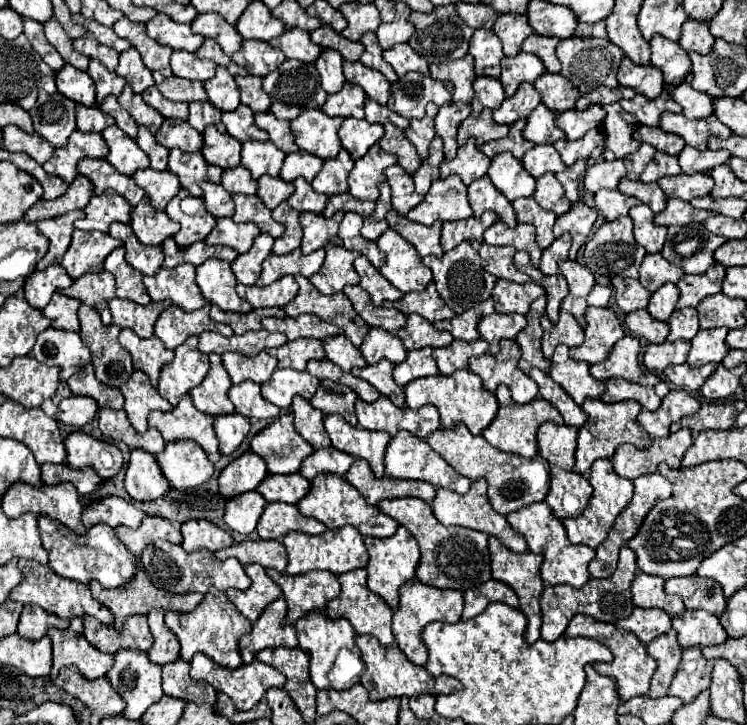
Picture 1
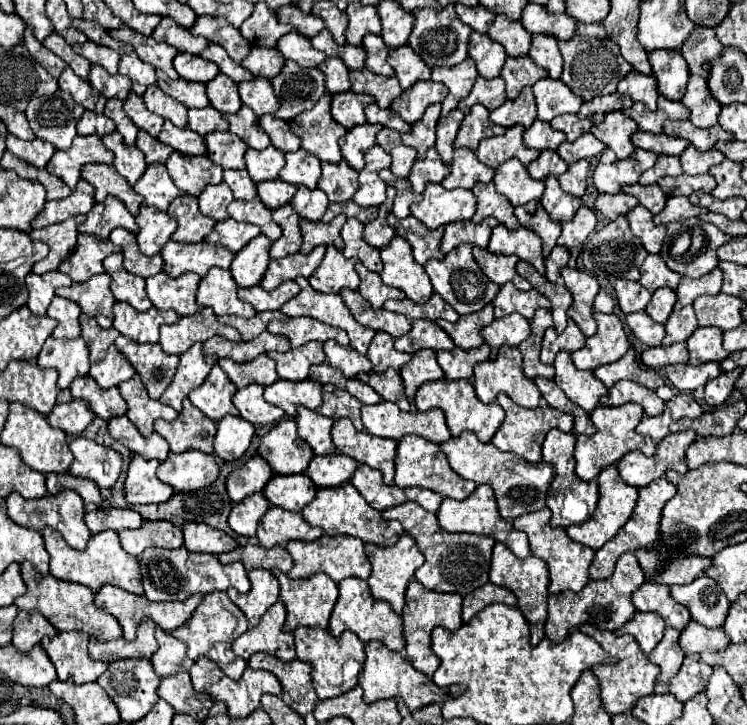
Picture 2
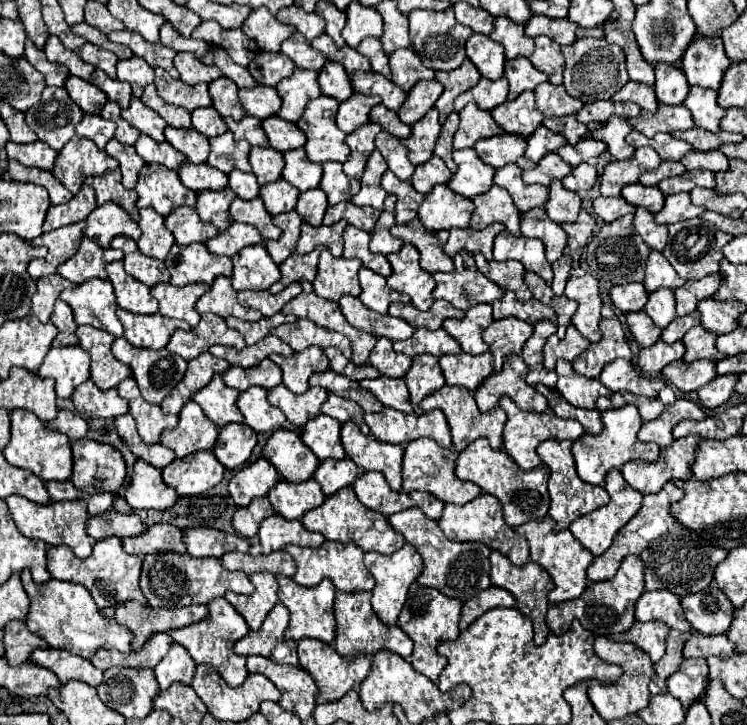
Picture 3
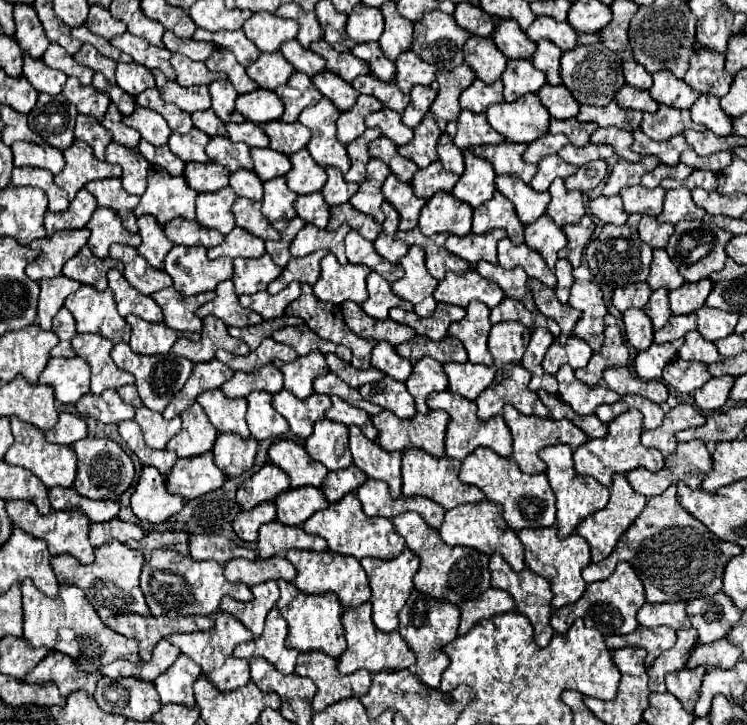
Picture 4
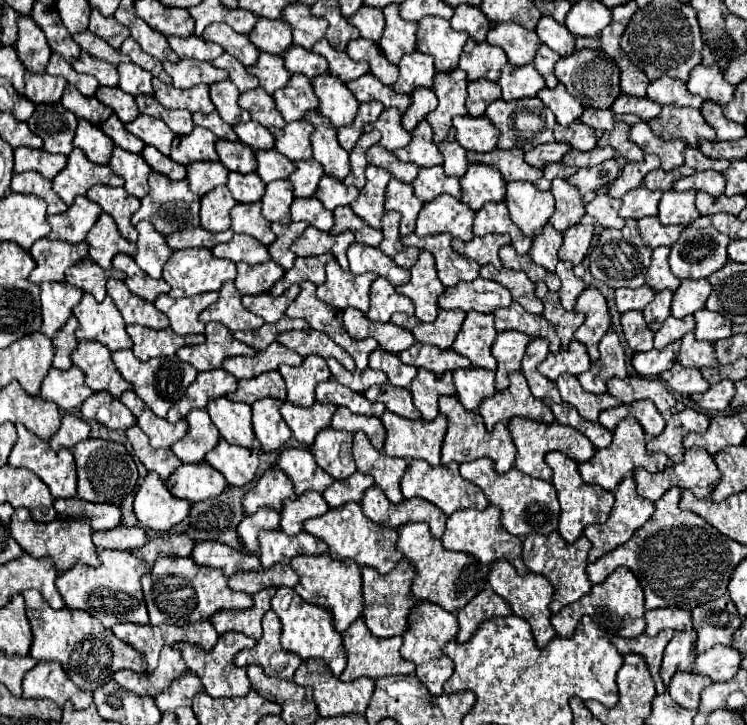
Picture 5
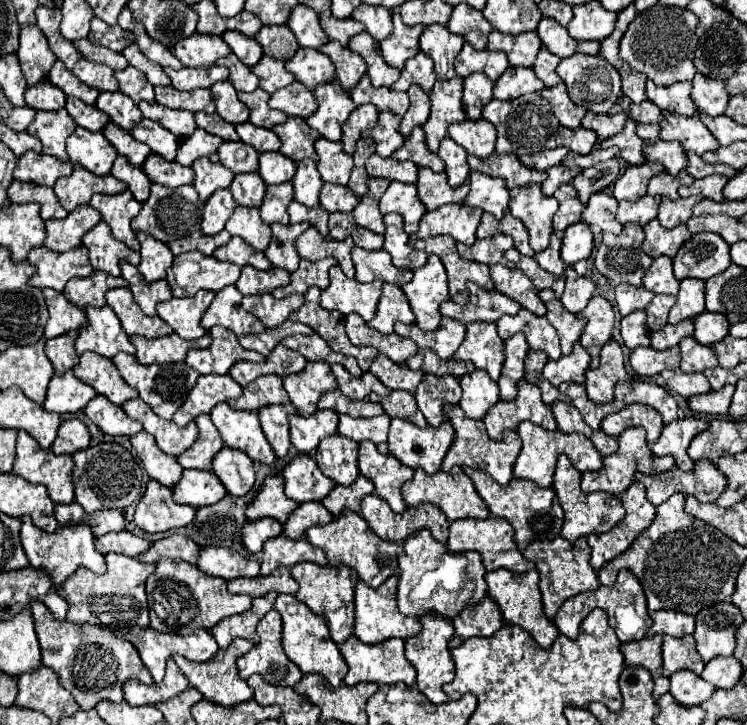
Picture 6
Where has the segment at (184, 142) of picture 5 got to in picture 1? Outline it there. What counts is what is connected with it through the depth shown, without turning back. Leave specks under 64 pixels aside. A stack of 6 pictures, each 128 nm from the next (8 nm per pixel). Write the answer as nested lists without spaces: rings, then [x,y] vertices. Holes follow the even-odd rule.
[[[166,118],[156,132],[156,140],[166,148],[180,148],[182,152],[200,152],[202,134],[196,132],[188,122]]]

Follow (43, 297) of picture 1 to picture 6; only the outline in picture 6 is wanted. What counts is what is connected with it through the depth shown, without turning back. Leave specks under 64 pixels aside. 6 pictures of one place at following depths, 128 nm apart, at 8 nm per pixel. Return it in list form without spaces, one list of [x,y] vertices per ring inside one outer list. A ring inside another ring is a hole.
[[[46,288],[44,296],[46,296],[48,312],[50,312],[50,318],[44,330],[46,338],[56,338],[70,330],[80,330],[86,324],[86,312],[74,304],[68,304],[62,292]]]

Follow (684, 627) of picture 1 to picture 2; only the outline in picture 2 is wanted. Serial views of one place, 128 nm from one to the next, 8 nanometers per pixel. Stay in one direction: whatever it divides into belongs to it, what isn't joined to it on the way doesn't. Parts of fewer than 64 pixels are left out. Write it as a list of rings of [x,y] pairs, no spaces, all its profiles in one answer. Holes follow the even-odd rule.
[[[690,620],[686,628],[680,632],[680,646],[686,654],[700,654],[700,652],[720,652],[728,648],[730,640],[724,628],[704,628]]]

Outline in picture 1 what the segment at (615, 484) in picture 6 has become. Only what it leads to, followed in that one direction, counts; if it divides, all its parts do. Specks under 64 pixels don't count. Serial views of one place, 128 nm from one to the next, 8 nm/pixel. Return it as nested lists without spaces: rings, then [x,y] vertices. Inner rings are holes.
[[[584,400],[582,410],[588,414],[588,420],[578,432],[578,448],[574,464],[574,470],[578,474],[586,474],[590,466],[600,458],[612,458],[614,450],[624,442],[630,442],[636,448],[648,448],[652,444],[652,438],[648,436],[648,432],[644,432],[644,428],[640,428],[636,420],[636,416],[640,414],[640,404],[634,400],[624,400],[616,404],[606,404],[602,400]]]

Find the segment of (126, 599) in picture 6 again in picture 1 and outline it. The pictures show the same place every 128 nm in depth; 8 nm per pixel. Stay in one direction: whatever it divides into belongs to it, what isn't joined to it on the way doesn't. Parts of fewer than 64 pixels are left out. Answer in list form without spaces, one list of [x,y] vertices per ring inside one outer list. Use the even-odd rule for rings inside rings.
[[[40,514],[38,528],[40,528],[42,544],[44,544],[46,552],[48,552],[50,568],[56,574],[64,576],[64,578],[70,578],[70,580],[76,580],[76,582],[84,582],[84,584],[88,584],[94,578],[104,588],[118,588],[118,586],[130,582],[132,576],[136,574],[136,568],[138,568],[136,558],[118,540],[118,536],[114,534],[114,530],[108,524],[96,524],[84,536],[80,536],[80,534],[74,534],[64,524]]]

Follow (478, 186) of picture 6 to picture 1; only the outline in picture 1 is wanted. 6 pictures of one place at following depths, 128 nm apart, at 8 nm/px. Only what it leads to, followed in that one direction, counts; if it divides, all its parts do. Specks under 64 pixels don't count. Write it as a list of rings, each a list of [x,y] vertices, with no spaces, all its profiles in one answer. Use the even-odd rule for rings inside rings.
[[[468,140],[464,146],[458,148],[456,158],[452,160],[444,160],[440,164],[440,176],[450,176],[450,174],[458,174],[460,180],[468,186],[472,184],[476,178],[482,178],[488,172],[490,166],[490,158],[480,154],[476,148],[476,140]]]

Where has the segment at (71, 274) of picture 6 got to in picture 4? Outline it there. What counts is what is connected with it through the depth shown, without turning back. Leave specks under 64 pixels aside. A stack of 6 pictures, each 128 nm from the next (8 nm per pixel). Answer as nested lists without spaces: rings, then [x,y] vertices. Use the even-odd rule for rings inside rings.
[[[82,228],[82,230],[60,230],[52,238],[34,240],[30,246],[34,250],[40,250],[40,254],[32,264],[28,264],[26,274],[36,282],[42,278],[60,276],[64,262],[76,256],[82,246],[86,246],[88,236],[90,236],[88,228]]]

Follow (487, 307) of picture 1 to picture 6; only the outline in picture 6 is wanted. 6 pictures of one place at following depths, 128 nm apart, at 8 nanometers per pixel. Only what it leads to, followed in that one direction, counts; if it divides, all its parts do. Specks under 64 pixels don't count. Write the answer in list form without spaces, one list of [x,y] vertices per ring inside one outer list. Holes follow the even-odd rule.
[[[470,324],[466,326],[466,338],[456,350],[456,360],[470,360],[476,368],[490,372],[492,380],[498,380],[504,362],[502,338],[496,332],[496,324]]]

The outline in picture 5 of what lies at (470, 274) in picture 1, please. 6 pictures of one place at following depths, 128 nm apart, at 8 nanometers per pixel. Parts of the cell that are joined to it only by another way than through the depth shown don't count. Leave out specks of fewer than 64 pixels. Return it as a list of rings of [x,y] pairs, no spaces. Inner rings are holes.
[[[476,278],[474,282],[460,282],[452,288],[446,288],[438,296],[438,306],[444,310],[476,310],[476,312],[494,312],[496,308],[508,308],[512,304],[510,292],[484,278]]]

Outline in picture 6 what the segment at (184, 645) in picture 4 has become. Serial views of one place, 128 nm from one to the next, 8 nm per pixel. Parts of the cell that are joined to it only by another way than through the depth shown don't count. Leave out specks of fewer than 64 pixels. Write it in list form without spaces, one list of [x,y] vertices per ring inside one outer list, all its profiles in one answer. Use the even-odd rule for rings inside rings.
[[[236,638],[228,648],[220,648],[216,652],[216,656],[212,656],[212,660],[208,662],[192,662],[192,660],[184,660],[184,656],[172,656],[174,662],[178,664],[178,668],[186,674],[186,678],[190,680],[190,684],[194,688],[198,688],[206,700],[210,702],[216,702],[216,704],[222,704],[222,706],[234,706],[238,702],[246,702],[246,700],[252,700],[254,692],[252,688],[246,684],[246,680],[242,680],[238,676],[238,668],[236,668],[236,660],[240,656],[244,656],[246,652],[250,652],[254,644],[244,640],[244,638]]]

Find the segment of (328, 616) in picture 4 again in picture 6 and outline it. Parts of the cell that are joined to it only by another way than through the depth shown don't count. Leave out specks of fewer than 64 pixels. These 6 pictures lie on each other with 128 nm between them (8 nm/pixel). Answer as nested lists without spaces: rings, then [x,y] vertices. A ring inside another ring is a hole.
[[[278,594],[274,602],[274,610],[278,610],[282,616],[282,646],[284,646],[284,652],[292,658],[292,662],[302,670],[302,674],[312,674],[312,672],[322,674],[334,688],[338,688],[348,668],[336,642],[330,638],[326,620],[314,614],[302,602],[298,602],[292,594]]]

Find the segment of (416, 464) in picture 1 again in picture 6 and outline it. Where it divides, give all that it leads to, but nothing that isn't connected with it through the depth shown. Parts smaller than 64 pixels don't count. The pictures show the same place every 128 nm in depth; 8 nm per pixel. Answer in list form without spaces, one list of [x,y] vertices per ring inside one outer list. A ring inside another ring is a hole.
[[[416,468],[414,478],[402,484],[402,496],[408,506],[416,506],[422,502],[430,502],[430,504],[438,506],[446,514],[448,522],[454,522],[460,518],[488,518],[490,516],[484,500],[478,496],[472,480],[462,472],[462,468],[452,468],[450,472],[440,470],[432,476],[428,476],[426,472],[420,472],[420,468]]]

